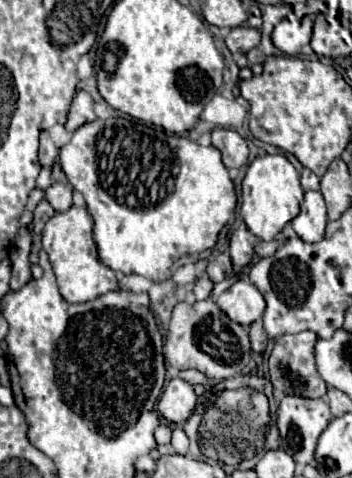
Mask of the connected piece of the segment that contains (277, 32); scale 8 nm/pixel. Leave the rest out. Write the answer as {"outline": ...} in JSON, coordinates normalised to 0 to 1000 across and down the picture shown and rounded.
{"outline":[[[864,33],[858,42],[818,42],[807,38],[801,46],[784,50],[773,67],[773,88],[784,100],[795,100],[818,117],[852,113],[858,96],[881,88],[886,75],[886,42]]]}

